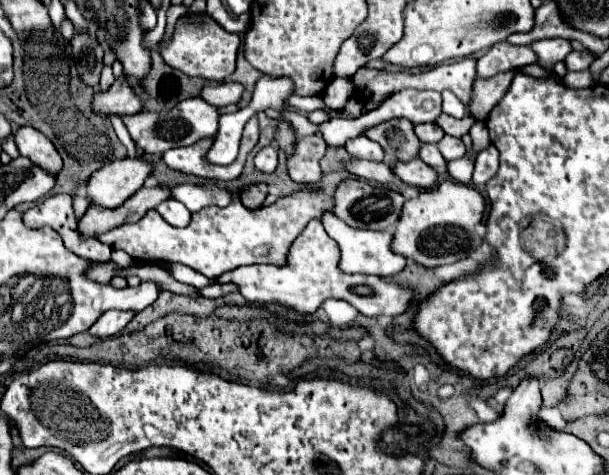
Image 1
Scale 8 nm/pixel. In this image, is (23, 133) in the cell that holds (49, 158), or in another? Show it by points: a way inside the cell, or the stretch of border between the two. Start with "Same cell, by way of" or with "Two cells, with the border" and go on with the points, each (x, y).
Same cell, by way of (32, 149)

